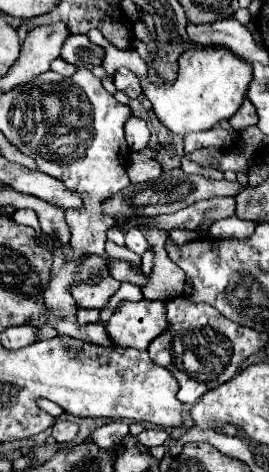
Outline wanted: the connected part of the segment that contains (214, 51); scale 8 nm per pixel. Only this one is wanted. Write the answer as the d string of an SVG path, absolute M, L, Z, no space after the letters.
M90 30L88 36L92 42L102 46L106 50L106 58L102 62L108 76L112 76L118 68L130 68L132 72L140 74L140 83L144 96L152 102L154 114L158 120L174 134L174 136L186 136L190 132L202 132L210 130L222 120L230 120L236 110L240 108L248 82L252 80L250 64L232 56L232 52L224 48L204 48L204 50L190 50L180 56L180 68L176 82L168 84L150 84L146 63L136 50L118 50L112 46L98 30Z

